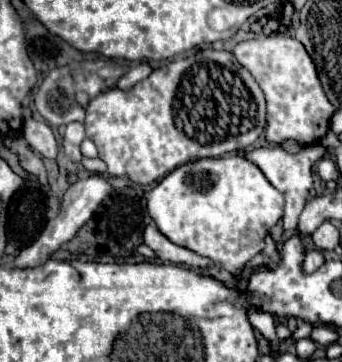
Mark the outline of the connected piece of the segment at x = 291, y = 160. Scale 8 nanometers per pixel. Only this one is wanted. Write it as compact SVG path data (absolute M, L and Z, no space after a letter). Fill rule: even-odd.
M273 145L273 147L259 147L259 149L253 149L249 153L245 153L245 159L249 159L251 163L255 163L263 175L269 179L269 183L281 191L285 195L285 215L283 215L283 229L287 233L293 233L297 229L297 219L307 203L307 195L309 195L309 189L313 187L313 173L311 173L311 165L315 161L319 161L321 157L325 155L325 147L323 145L317 145L317 147L305 147L301 153L287 153L283 151L279 145Z

